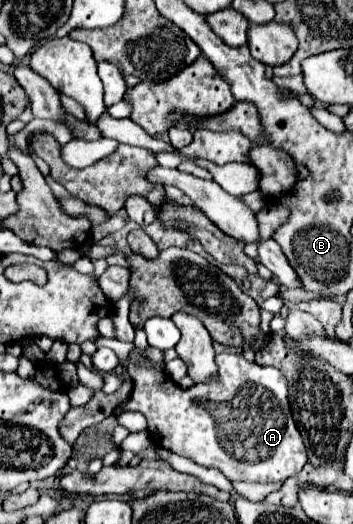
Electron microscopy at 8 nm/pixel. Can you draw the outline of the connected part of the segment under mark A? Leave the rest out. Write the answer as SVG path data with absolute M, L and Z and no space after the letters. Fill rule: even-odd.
M100 339L98 347L110 347L122 365L126 365L134 389L130 399L118 411L140 411L148 419L148 433L152 441L172 453L190 457L192 461L220 469L230 481L252 481L252 483L276 483L286 481L288 477L302 471L306 465L306 447L300 431L294 425L290 407L288 407L288 381L276 367L264 367L258 363L246 361L242 355L218 353L216 365L224 365L224 381L210 385L194 385L190 389L180 389L164 373L164 353L158 349L146 349L146 365L130 361L134 343L124 343L118 339Z

